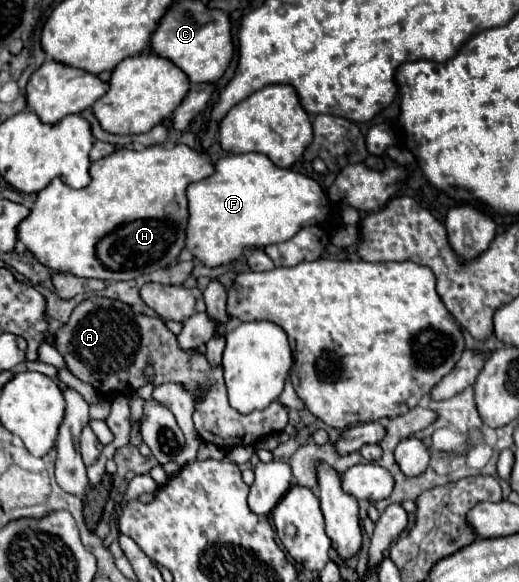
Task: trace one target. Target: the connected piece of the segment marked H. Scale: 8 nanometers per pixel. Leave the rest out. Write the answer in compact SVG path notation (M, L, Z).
M149 146L141 152L119 148L111 156L101 158L89 168L91 184L75 190L67 184L53 180L47 188L37 192L35 204L27 218L17 226L17 238L35 256L39 264L51 272L73 274L77 278L99 278L107 282L133 280L143 272L165 268L175 262L185 248L187 226L187 198L185 188L191 182L203 180L213 174L213 164L205 152L195 152L189 146Z

